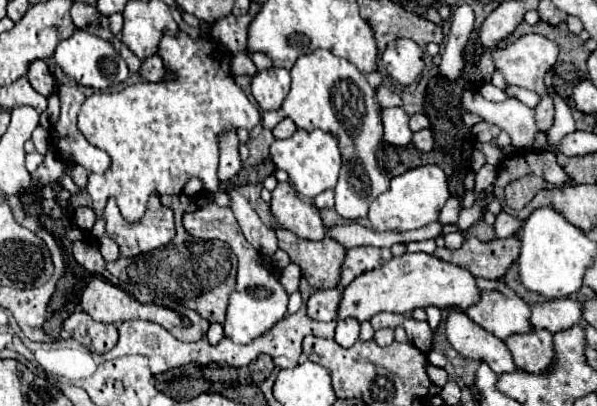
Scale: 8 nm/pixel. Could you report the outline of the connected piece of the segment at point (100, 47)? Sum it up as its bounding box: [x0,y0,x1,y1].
[53,31,129,89]

